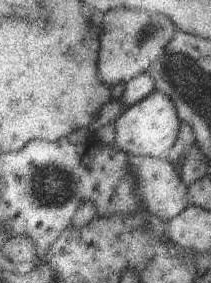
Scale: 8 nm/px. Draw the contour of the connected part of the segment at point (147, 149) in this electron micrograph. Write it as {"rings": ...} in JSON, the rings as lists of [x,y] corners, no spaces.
{"rings":[[[159,90],[131,108],[116,121],[116,144],[131,156],[168,157],[180,137],[182,125],[180,111],[169,94]]]}

